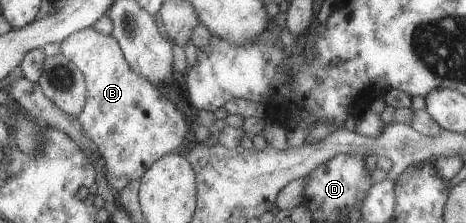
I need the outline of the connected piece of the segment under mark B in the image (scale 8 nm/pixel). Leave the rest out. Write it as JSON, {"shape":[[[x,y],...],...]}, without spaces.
{"shape":[[[89,26],[64,37],[60,43],[59,53],[73,62],[84,75],[86,83],[86,100],[84,108],[78,115],[78,122],[89,139],[97,146],[103,159],[103,172],[106,183],[115,193],[120,192],[127,183],[138,180],[162,155],[171,154],[179,149],[187,135],[187,119],[165,95],[159,92],[147,79],[138,76],[127,64],[117,40],[111,34],[97,32]]]}

